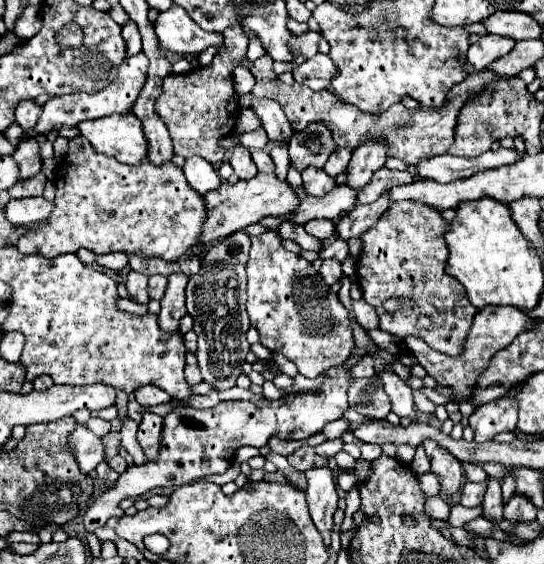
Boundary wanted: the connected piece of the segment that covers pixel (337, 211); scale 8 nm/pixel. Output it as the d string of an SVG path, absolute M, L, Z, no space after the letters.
M346 184L336 186L322 198L306 196L300 202L300 212L292 212L292 216L284 216L284 220L292 220L292 224L306 224L312 218L338 218L340 214L346 214L356 204L358 190L348 188Z

